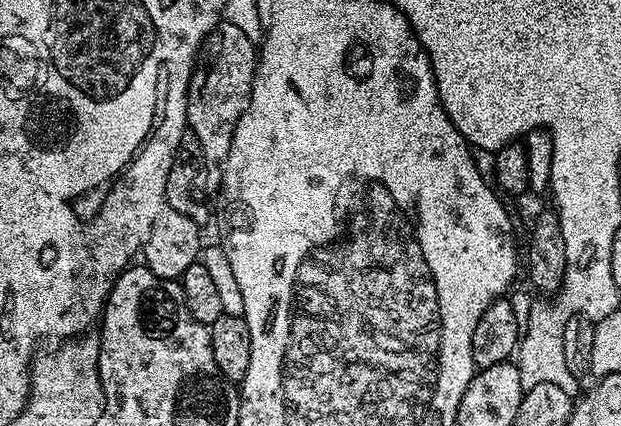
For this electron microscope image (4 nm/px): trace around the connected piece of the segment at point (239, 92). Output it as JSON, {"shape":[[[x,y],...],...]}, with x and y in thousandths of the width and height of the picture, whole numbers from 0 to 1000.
{"shape":[[[366,52],[348,56],[345,70],[338,70],[325,99],[322,124],[316,129],[316,157],[309,162],[303,195],[301,308],[322,345],[327,380],[330,376],[337,385],[325,420],[330,444],[348,446],[354,439],[354,406],[370,362],[370,333],[377,333],[383,277],[390,277],[403,239],[414,138],[415,113],[407,94],[396,89],[383,61]]]}

